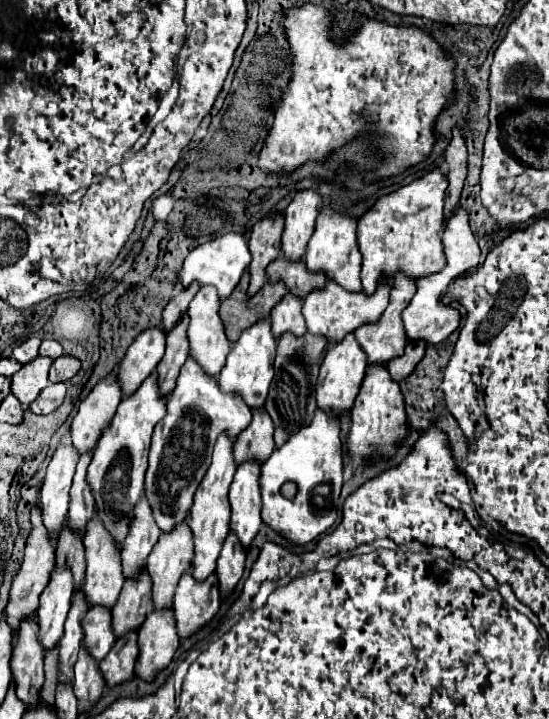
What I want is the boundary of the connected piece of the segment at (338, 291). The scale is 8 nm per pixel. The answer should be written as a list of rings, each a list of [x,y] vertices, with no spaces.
[[[386,279],[378,281],[378,287],[372,295],[366,295],[364,291],[348,291],[336,281],[326,281],[322,289],[310,291],[310,295],[304,299],[302,313],[306,317],[306,327],[314,335],[324,335],[328,341],[340,341],[346,333],[352,333],[358,329],[362,323],[378,321],[378,317],[384,313],[388,307],[390,299],[390,283]]]

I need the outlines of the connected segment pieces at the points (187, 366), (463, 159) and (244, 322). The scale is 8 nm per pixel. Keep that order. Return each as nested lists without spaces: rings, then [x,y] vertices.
[[[192,357],[186,359],[182,365],[180,377],[176,381],[174,391],[168,395],[168,413],[166,417],[154,427],[152,447],[150,447],[150,465],[146,471],[146,497],[150,497],[150,505],[154,505],[154,517],[158,521],[158,527],[162,531],[170,531],[178,521],[184,521],[188,515],[188,509],[192,507],[192,497],[202,481],[206,469],[210,467],[212,447],[222,431],[228,431],[230,437],[236,437],[246,425],[250,423],[250,409],[246,409],[246,403],[238,393],[224,393],[214,377],[210,377]]]
[[[460,127],[452,129],[452,141],[446,149],[446,163],[448,163],[448,197],[446,197],[446,217],[450,217],[452,209],[456,207],[460,199],[460,191],[466,181],[466,169],[468,169],[468,153],[466,153],[466,143],[462,137]]]
[[[248,269],[242,273],[240,283],[236,285],[236,289],[230,293],[228,299],[222,301],[222,317],[234,317],[236,321],[226,321],[226,333],[230,337],[230,341],[238,339],[238,333],[242,333],[242,329],[250,327],[254,321],[258,321],[258,317],[262,317],[262,313],[270,315],[270,309],[274,307],[274,301],[278,301],[278,297],[282,297],[288,289],[282,281],[274,283],[266,283],[264,289],[260,289],[254,297],[248,297],[248,283],[250,283],[250,273]]]

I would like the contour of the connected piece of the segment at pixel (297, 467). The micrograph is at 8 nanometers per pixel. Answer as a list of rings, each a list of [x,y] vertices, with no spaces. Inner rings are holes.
[[[316,409],[314,419],[310,425],[294,433],[280,449],[274,449],[274,453],[266,459],[262,465],[262,519],[272,529],[280,531],[284,537],[288,537],[292,543],[308,543],[316,539],[318,535],[326,533],[336,517],[338,517],[338,499],[342,489],[342,441],[340,441],[340,419],[334,415],[334,411],[328,409]],[[286,481],[294,481],[298,485],[296,497],[284,499],[280,497],[280,485]]]

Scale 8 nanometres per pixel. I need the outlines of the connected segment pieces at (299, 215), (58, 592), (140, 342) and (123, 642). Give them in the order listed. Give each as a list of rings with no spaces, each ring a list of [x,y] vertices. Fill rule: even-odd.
[[[316,189],[298,191],[286,209],[286,229],[282,235],[282,253],[288,259],[302,259],[314,233],[320,195]]]
[[[58,567],[50,575],[50,583],[40,595],[38,607],[38,625],[40,625],[40,641],[44,649],[54,647],[62,633],[64,621],[70,611],[70,597],[74,593],[74,577],[68,567]]]
[[[160,325],[142,331],[134,339],[118,371],[120,383],[124,385],[122,387],[124,395],[130,395],[132,391],[136,391],[142,385],[142,381],[156,369],[158,361],[164,355],[164,347],[166,347],[166,333]]]
[[[130,629],[120,639],[116,639],[110,653],[100,661],[100,669],[110,687],[132,679],[138,651],[140,649],[138,649],[138,631],[136,629]]]

